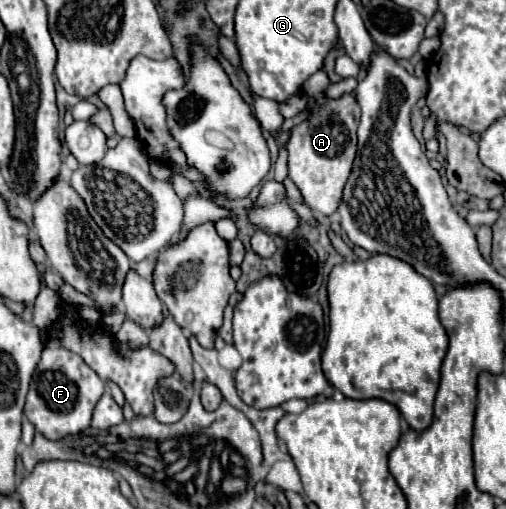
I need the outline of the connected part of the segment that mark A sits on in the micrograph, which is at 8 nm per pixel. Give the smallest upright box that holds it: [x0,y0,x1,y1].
[288,93,360,217]

